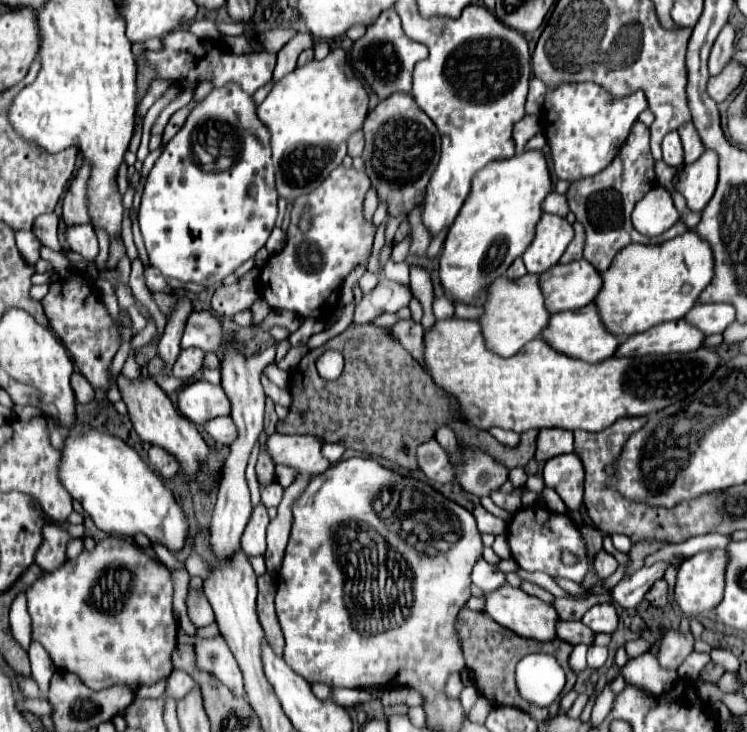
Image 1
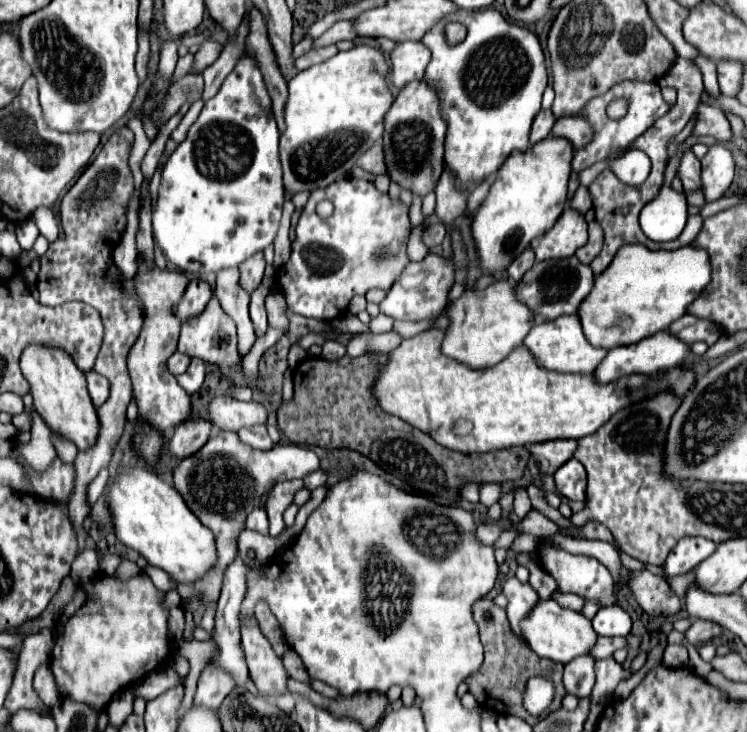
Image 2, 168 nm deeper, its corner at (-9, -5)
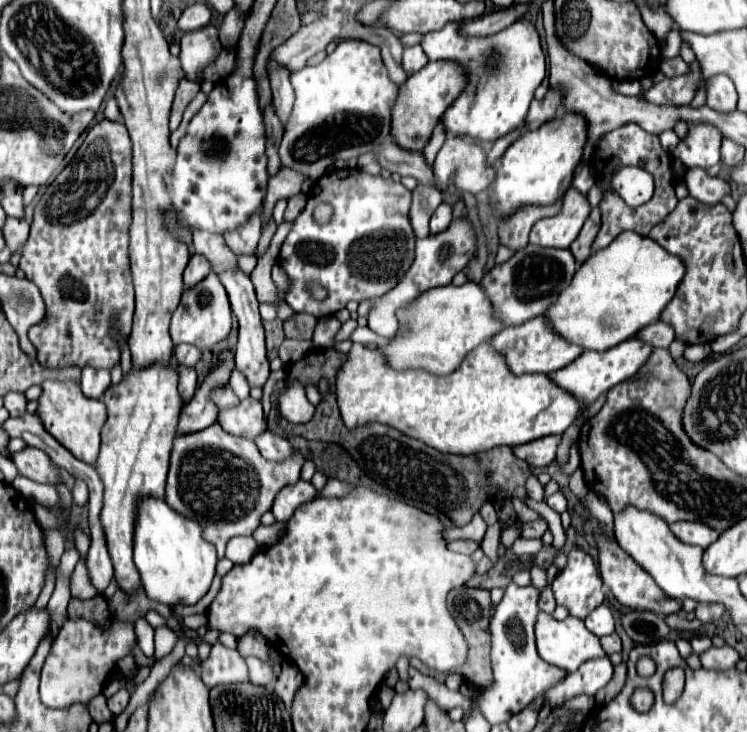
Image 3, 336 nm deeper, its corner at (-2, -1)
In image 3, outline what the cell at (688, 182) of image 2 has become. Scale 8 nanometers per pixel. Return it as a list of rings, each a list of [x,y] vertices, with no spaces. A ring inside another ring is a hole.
[[[691,168],[685,174],[685,184],[689,188],[689,194],[697,198],[703,204],[719,204],[723,196],[731,194],[731,186],[723,178],[709,176],[703,168]]]

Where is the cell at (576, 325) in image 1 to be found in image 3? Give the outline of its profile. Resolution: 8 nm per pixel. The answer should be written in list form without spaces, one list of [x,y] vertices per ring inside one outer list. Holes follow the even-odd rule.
[[[537,316],[537,318],[533,318],[521,326],[505,326],[501,332],[497,332],[497,336],[493,336],[493,340],[489,344],[499,354],[503,354],[505,364],[509,366],[509,370],[513,374],[535,374],[535,372],[549,374],[549,372],[555,372],[559,368],[565,368],[583,352],[583,348],[569,344],[559,334],[555,334],[547,326],[543,316]]]

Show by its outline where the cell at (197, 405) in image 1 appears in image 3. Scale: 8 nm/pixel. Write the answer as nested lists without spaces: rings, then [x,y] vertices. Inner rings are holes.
[[[245,398],[239,406],[219,410],[219,424],[235,436],[243,436],[249,440],[255,440],[257,436],[265,434],[269,430],[267,416],[263,412],[263,406],[259,400]]]

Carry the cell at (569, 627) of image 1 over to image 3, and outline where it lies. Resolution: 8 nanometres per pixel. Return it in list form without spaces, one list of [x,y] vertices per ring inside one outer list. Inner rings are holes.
[[[613,632],[609,636],[603,636],[601,638],[601,646],[607,652],[607,656],[611,656],[613,652],[621,652],[621,638],[619,638],[619,634]]]

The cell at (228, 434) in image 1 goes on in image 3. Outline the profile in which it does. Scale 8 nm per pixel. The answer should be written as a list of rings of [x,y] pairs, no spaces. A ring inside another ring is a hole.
[[[265,432],[263,436],[259,436],[255,440],[259,452],[267,458],[267,460],[273,460],[273,462],[283,462],[287,460],[295,450],[289,442],[289,438],[281,436],[281,434],[275,434],[275,432]]]

